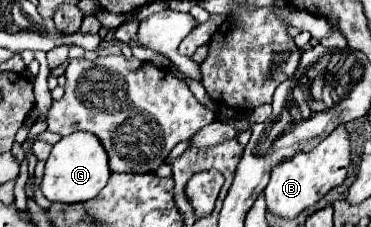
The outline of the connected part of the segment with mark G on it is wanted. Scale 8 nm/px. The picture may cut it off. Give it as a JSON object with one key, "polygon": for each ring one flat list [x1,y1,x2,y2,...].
{"polygon":[[78,131,68,137,62,137,54,147,50,157,46,159,46,171,42,179,42,193,50,201,62,203,78,203,92,199,102,191,108,183,110,167,108,167,108,153,100,139,94,133]]}

